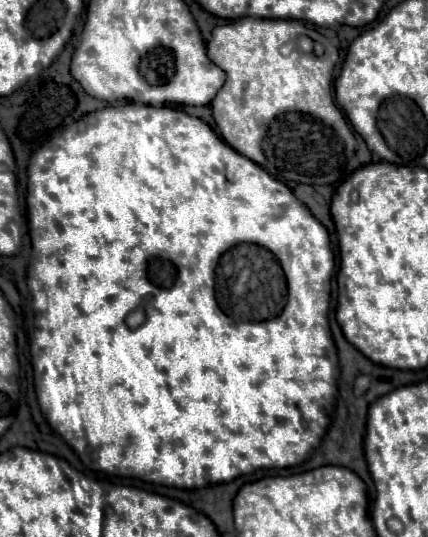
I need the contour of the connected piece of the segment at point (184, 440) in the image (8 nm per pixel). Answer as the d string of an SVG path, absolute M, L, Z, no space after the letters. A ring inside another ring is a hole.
M127 102L121 106L108 106L74 121L64 130L54 134L46 146L40 147L42 147L40 150L32 154L28 164L26 202L30 214L30 238L34 260L30 261L27 270L27 286L29 291L31 289L37 292L34 292L35 300L32 300L32 307L24 312L24 329L30 342L38 404L50 426L54 424L54 430L76 450L80 460L96 472L104 470L104 473L114 476L130 476L130 478L140 478L144 482L176 486L176 488L204 488L208 484L230 482L236 476L250 474L258 468L290 468L304 462L318 446L328 426L328 416L322 408L324 400L334 403L337 400L335 395L338 362L336 362L336 346L328 326L330 276L334 268L334 256L330 252L330 240L326 228L310 214L310 210L292 194L292 190L286 184L272 178L258 164L250 162L246 156L230 148L224 140L220 140L214 134L214 130L204 120L168 105L149 106ZM239 243L268 248L281 265L286 282L284 284L242 282L242 294L238 294L238 282L228 284L230 274L222 270L224 262L218 262L218 258L220 256L224 258L226 251ZM146 296L150 296L146 304L148 320L154 324L158 322L158 328L130 330L124 320L132 310L142 306ZM282 310L286 314L286 326L264 326L264 322L246 322L250 318L278 318ZM142 440L154 440L154 442L158 440L160 444L152 444L150 454L146 454L146 450L138 450L138 446L142 446Z

